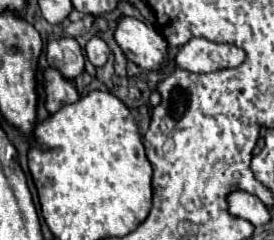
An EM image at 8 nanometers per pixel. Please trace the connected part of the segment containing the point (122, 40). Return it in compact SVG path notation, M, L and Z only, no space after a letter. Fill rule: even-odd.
M135 18L117 22L115 40L125 56L143 70L161 70L167 66L167 42L155 28Z

